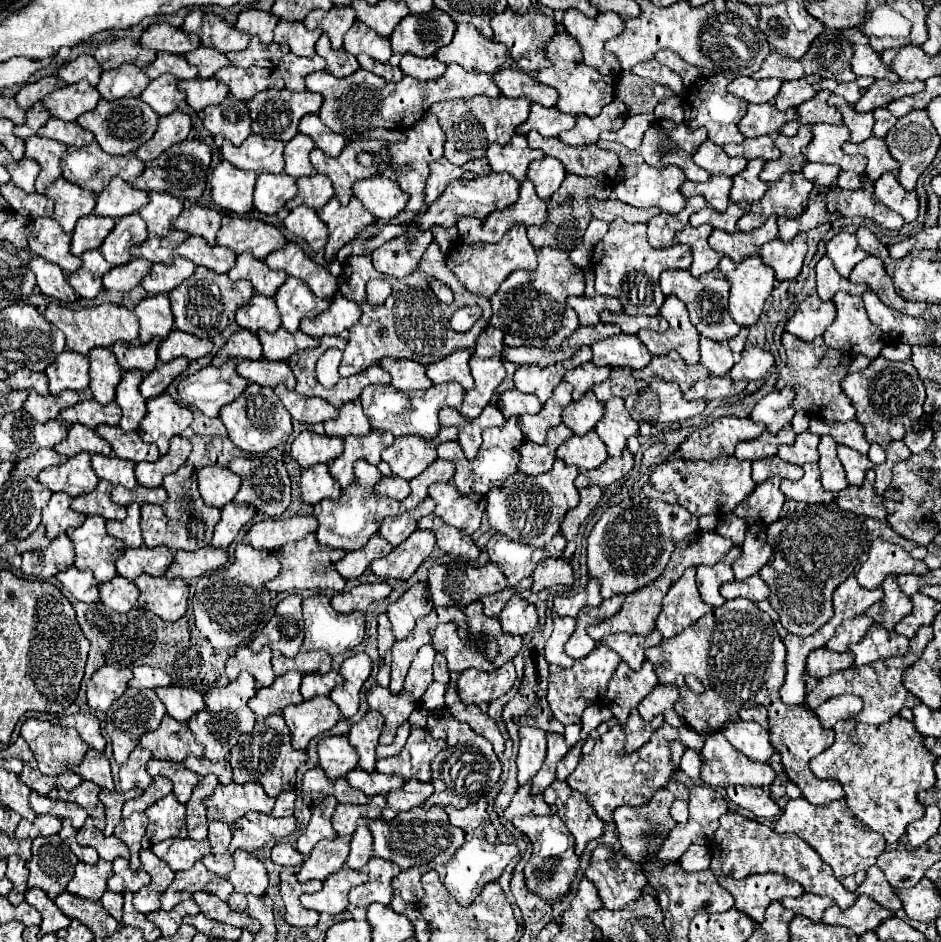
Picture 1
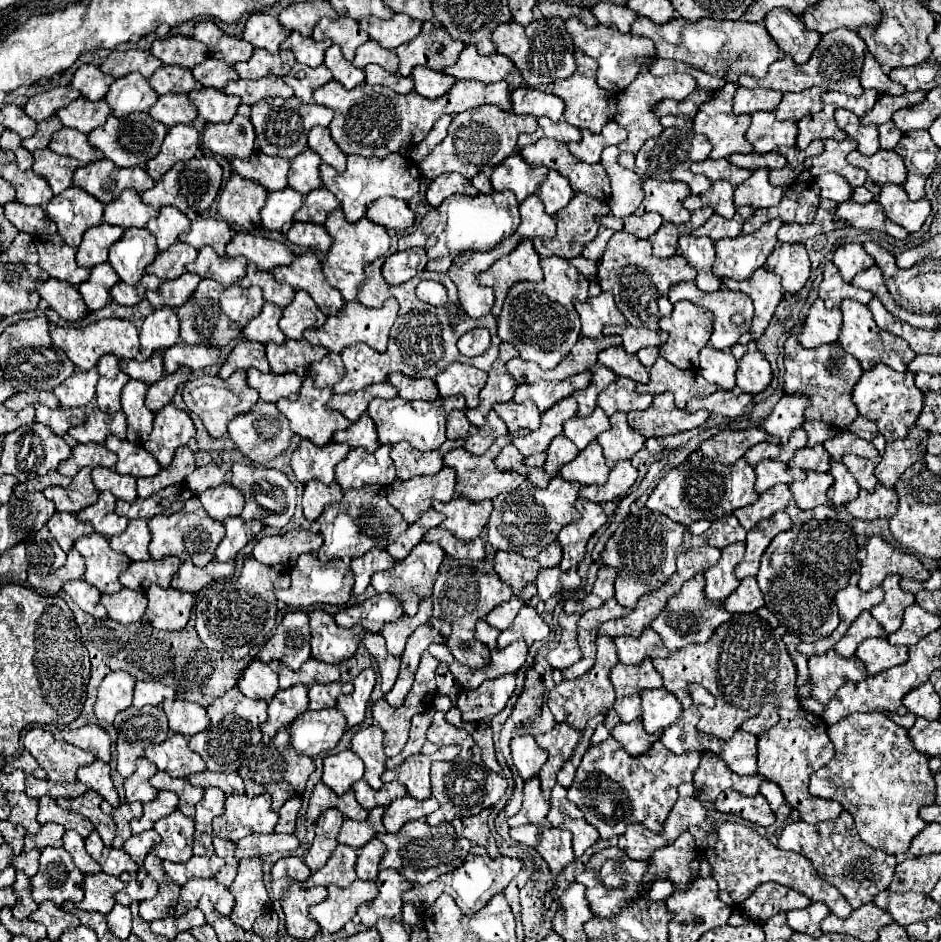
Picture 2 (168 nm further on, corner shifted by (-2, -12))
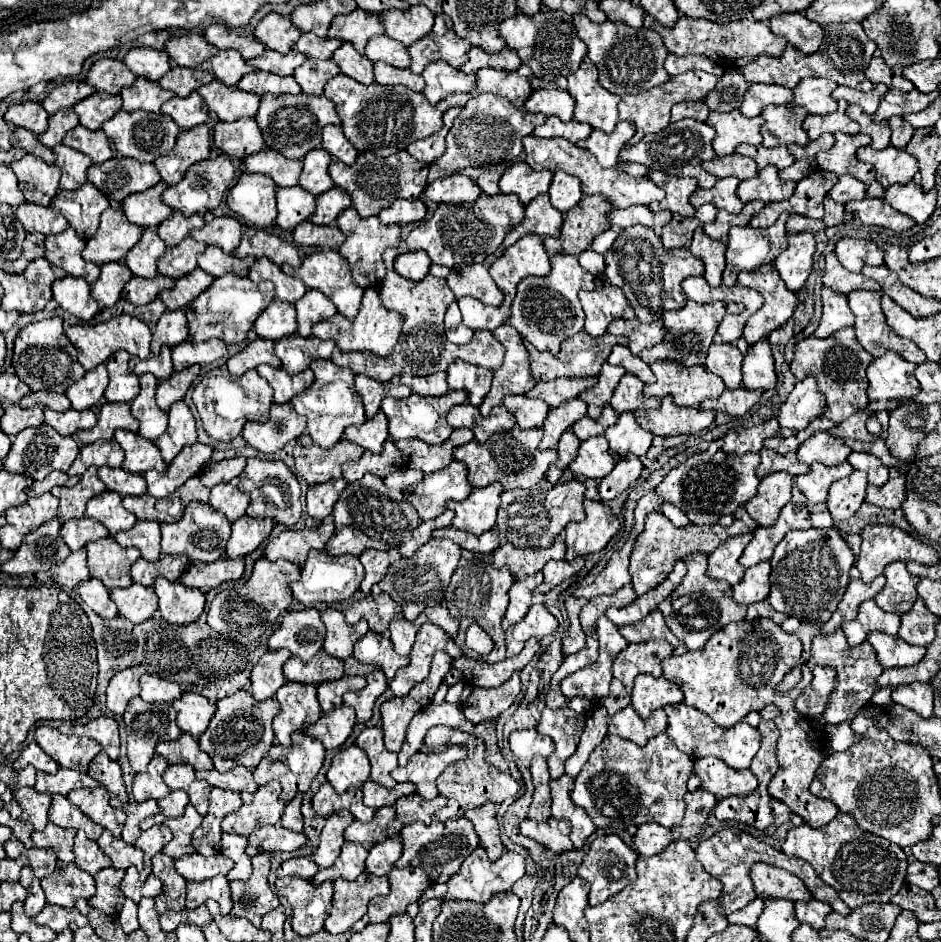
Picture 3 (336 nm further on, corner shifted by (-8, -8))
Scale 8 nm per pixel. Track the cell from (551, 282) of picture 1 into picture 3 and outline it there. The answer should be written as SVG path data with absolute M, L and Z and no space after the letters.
M555 254L551 256L551 272L547 276L527 276L519 282L507 324L513 326L523 336L523 340L531 342L537 350L545 350L557 356L561 350L561 342L583 330L585 314L581 310L577 294L579 290L591 288L595 288L593 276L579 266L577 256Z

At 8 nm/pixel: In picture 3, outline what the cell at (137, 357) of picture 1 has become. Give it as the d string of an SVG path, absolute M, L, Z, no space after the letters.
M167 346L161 348L159 356L149 356L147 360L137 360L133 358L131 362L131 370L141 376L145 372L155 374L157 380L167 380L173 374L173 362L171 362L171 350Z

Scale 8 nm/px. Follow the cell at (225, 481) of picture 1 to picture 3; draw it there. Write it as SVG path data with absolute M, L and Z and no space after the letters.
M217 484L211 488L211 498L209 504L223 512L227 516L229 522L235 522L237 518L241 518L249 506L249 496L243 494L237 486L233 484Z

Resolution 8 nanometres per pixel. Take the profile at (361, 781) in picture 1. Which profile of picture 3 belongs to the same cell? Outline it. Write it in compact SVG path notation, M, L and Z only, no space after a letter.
M367 780L363 786L363 794L365 794L363 802L377 810L377 808L387 806L387 804L393 806L397 802L397 798L401 798L405 794L413 794L413 792L415 792L415 784L411 784L411 782L401 782L395 788L387 790L387 788L375 784L373 780Z

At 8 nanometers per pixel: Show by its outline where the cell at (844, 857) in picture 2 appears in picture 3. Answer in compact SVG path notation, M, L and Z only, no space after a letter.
M843 812L837 814L837 818L833 818L823 828L813 828L807 824L791 828L781 850L787 856L807 860L815 868L817 876L825 884L833 886L843 898L843 902L849 904L849 908L867 906L871 902L889 902L889 898L895 896L895 892L899 892L905 882L905 852L897 844L891 844L875 834L859 830L855 818Z

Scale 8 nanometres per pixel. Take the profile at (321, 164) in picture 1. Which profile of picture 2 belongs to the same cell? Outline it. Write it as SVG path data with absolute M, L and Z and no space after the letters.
M389 154L385 160L377 160L377 158L367 160L363 156L347 156L347 170L343 174L339 174L329 164L321 164L321 178L323 178L325 188L331 190L341 202L341 208L349 222L361 220L367 212L367 206L383 196L409 200L419 192L417 164L413 164L409 156L401 158L401 154Z

